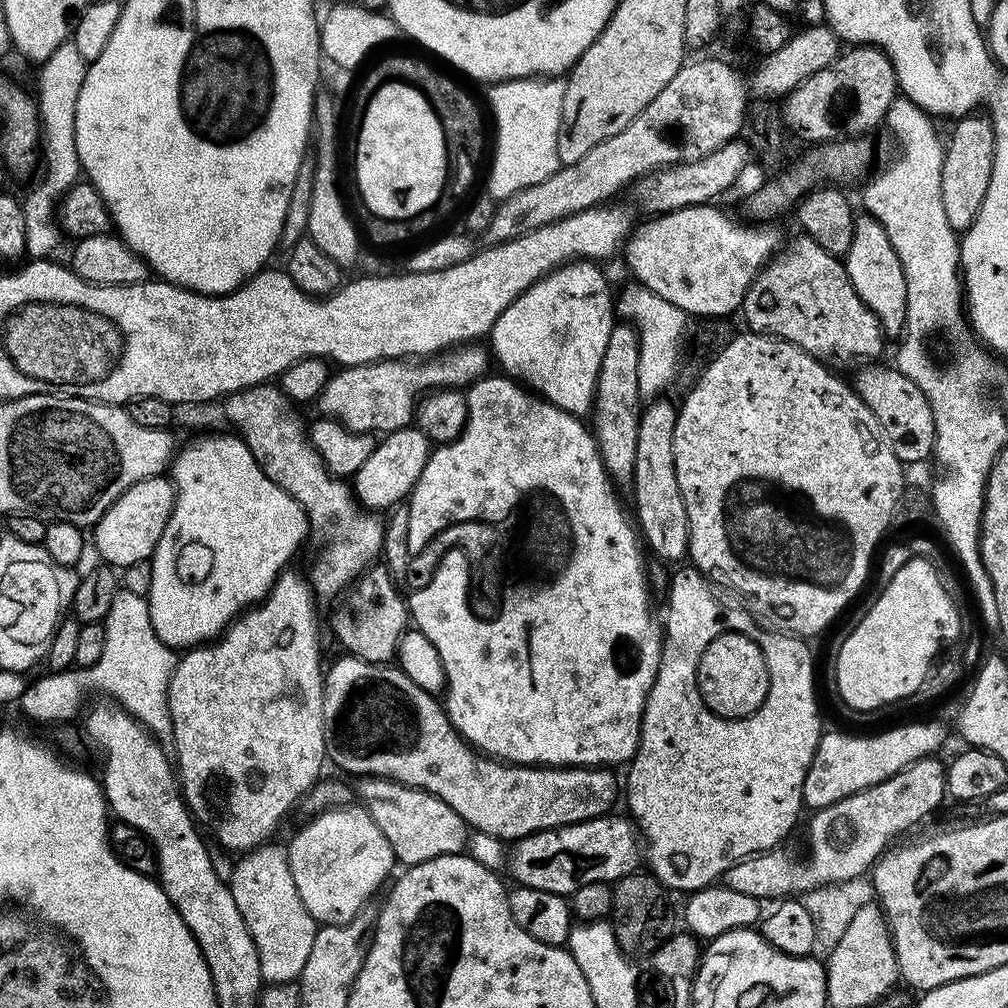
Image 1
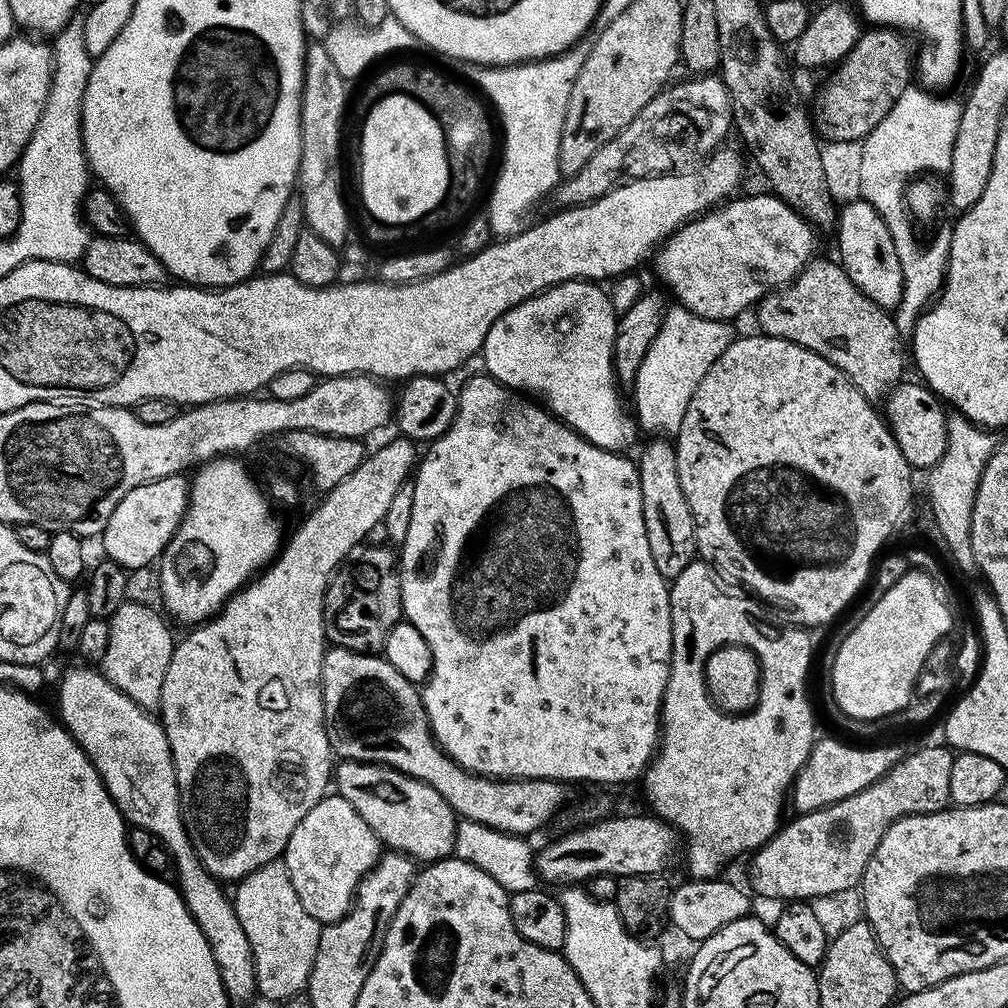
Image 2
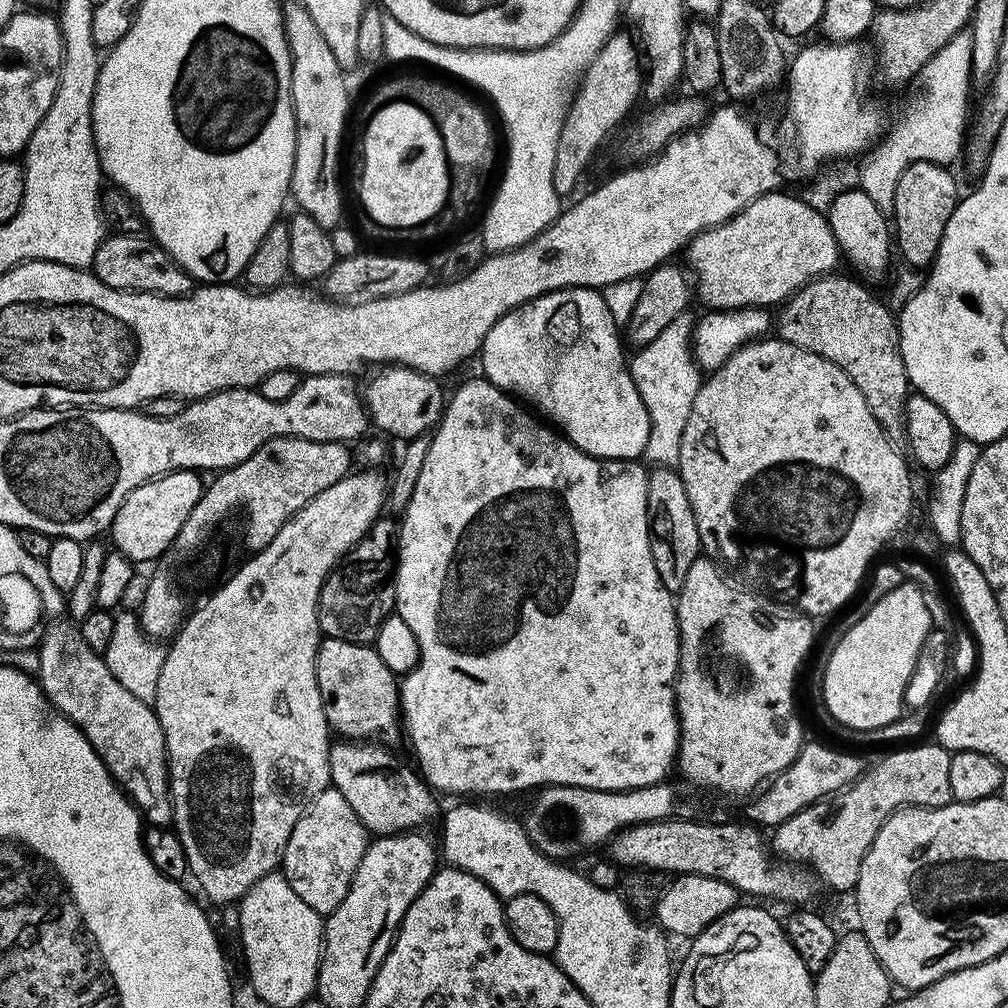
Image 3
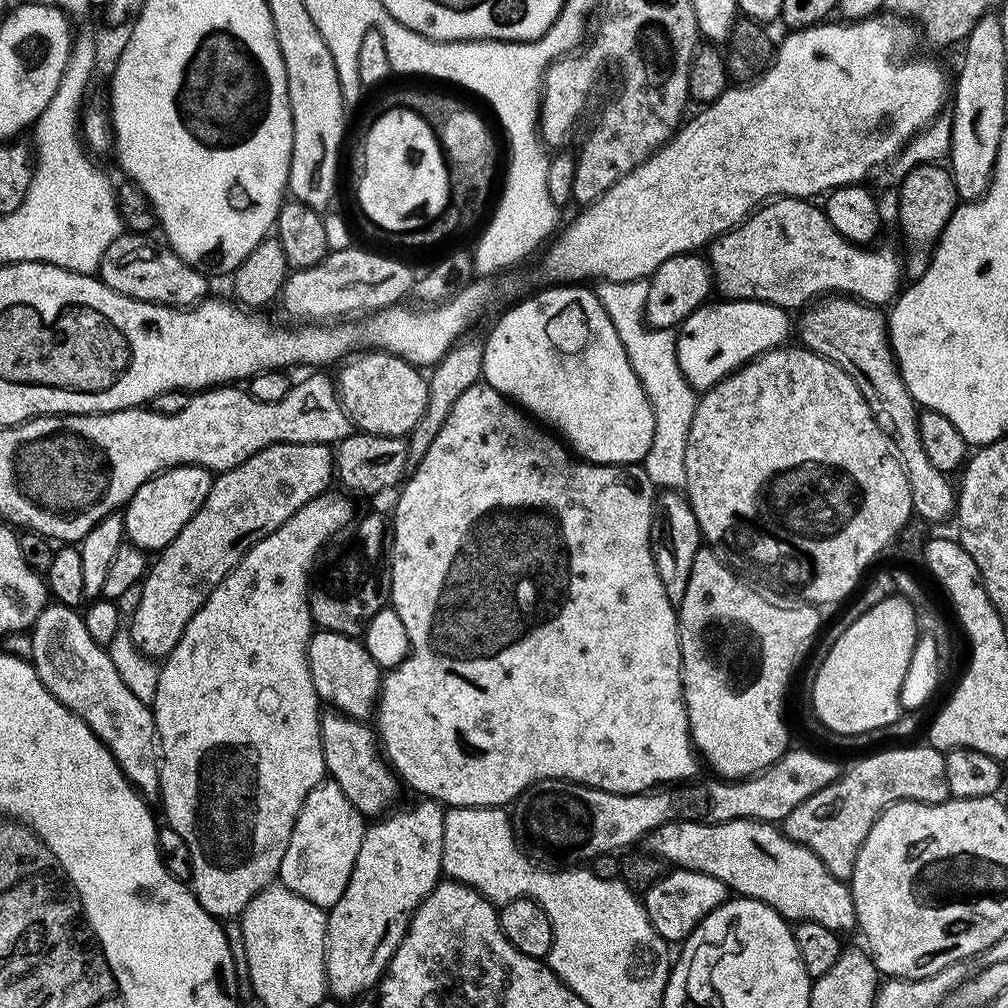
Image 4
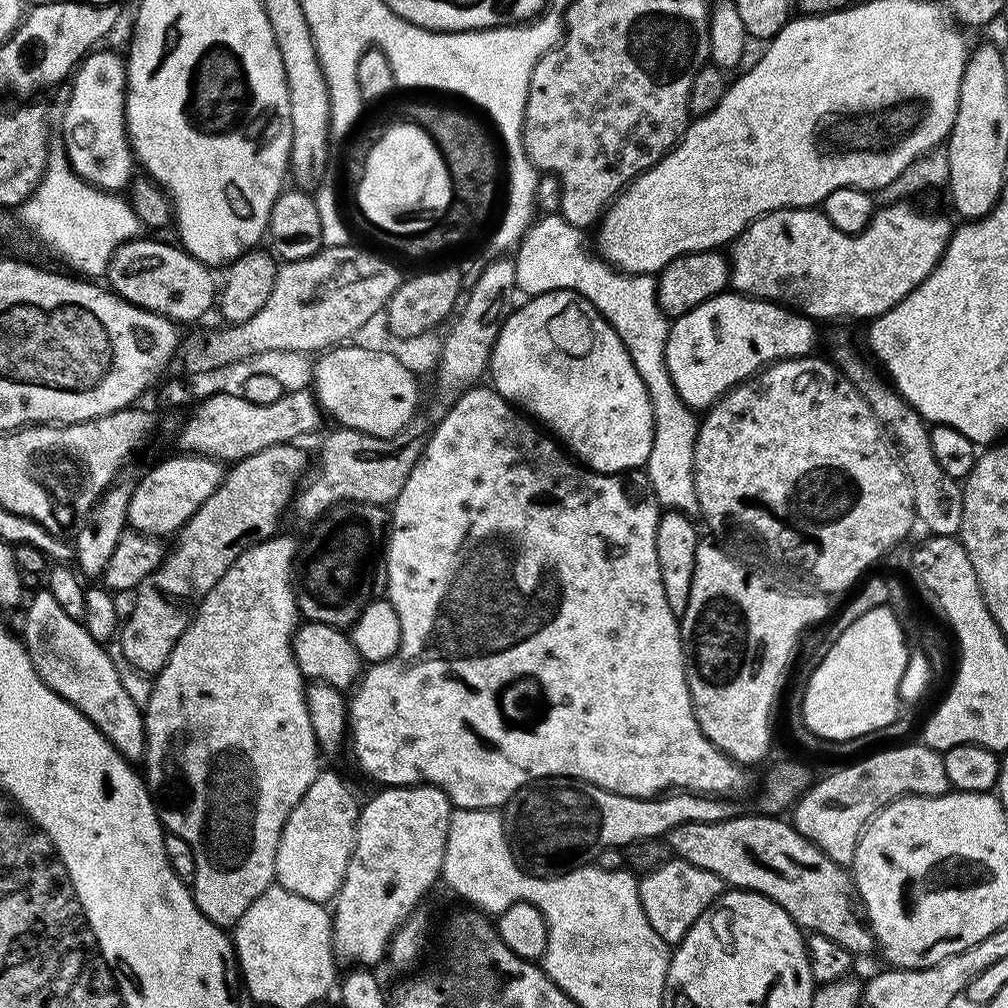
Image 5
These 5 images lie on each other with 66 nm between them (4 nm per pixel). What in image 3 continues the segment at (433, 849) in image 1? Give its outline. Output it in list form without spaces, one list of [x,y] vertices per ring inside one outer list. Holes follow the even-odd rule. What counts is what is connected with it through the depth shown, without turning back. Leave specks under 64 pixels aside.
[[[341,739],[336,743],[328,749],[331,787],[337,788],[342,798],[350,802],[350,810],[358,814],[369,833],[395,836],[397,832],[423,829],[423,824],[435,818],[437,797],[433,789],[411,767],[408,769],[392,750],[376,742]]]

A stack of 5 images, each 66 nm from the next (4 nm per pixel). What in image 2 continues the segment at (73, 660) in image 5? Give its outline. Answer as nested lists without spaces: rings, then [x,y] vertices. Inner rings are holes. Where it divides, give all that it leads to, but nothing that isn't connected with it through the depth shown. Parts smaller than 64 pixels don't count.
[[[92,666],[68,668],[60,676],[60,689],[56,692],[56,700],[60,703],[58,719],[67,728],[68,733],[75,738],[78,746],[90,758],[94,770],[102,778],[110,798],[118,806],[129,825],[146,830],[158,838],[170,850],[176,866],[175,883],[180,890],[180,896],[186,902],[194,922],[206,934],[206,942],[210,942],[210,950],[214,954],[214,962],[218,962],[218,974],[222,978],[222,986],[228,995],[229,1005],[248,1004],[257,999],[256,971],[254,970],[254,954],[250,946],[250,938],[246,938],[246,930],[242,930],[242,922],[238,922],[235,903],[223,892],[221,881],[202,866],[190,838],[186,834],[186,826],[180,809],[178,794],[178,778],[174,774],[174,762],[170,754],[170,742],[166,738],[166,730],[159,719],[149,709],[138,706],[138,702],[130,699],[118,686],[109,682],[103,671]]]

